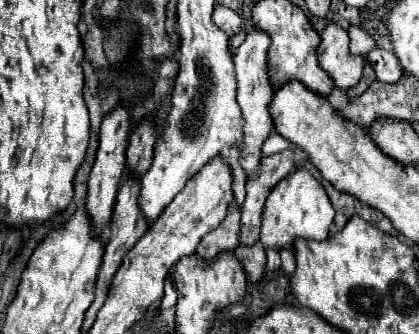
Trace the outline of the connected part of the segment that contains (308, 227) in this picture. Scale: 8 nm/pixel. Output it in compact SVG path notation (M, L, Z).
M297 169L289 177L281 179L269 191L269 197L267 197L265 209L263 209L259 241L265 247L275 247L275 249L291 247L297 237L323 241L329 237L329 225L333 223L333 217L335 217L335 209L329 201L327 191L323 189L323 185L307 169Z

